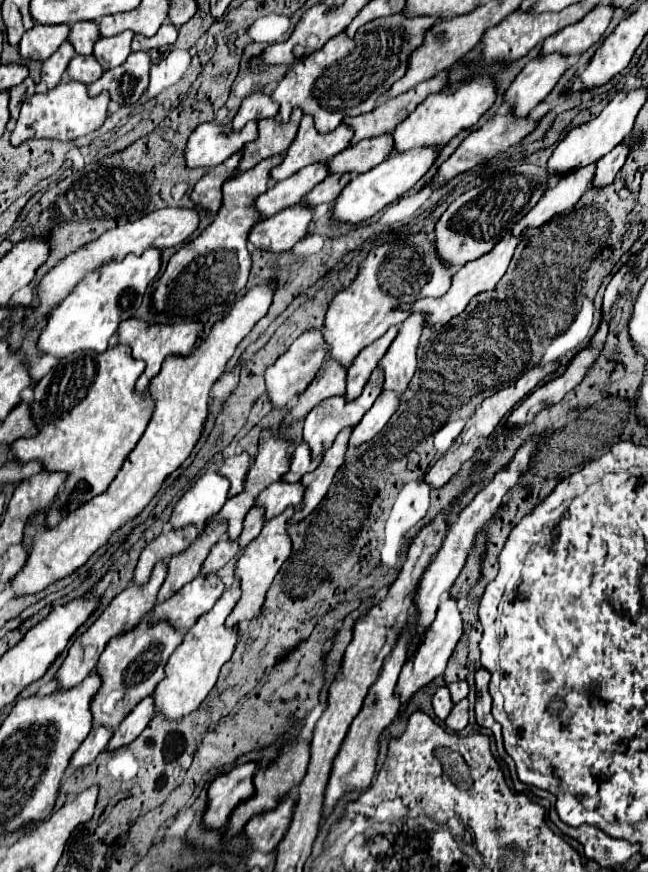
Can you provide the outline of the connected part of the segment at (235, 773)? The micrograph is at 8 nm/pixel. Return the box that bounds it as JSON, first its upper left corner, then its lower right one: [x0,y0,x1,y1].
[202,764,256,830]

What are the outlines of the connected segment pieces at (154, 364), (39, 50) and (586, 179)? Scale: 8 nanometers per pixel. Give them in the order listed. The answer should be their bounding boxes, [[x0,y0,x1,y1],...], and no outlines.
[[116,318,202,392],[20,26,70,60],[512,164,594,236]]

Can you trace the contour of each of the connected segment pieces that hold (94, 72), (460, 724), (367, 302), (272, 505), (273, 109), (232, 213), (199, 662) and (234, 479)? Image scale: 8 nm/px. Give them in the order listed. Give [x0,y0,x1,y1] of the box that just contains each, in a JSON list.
[[68,54,102,84],[446,698,468,732],[322,234,452,368],[254,482,304,520],[232,92,278,130],[152,156,282,318],[152,582,240,722],[218,452,250,496]]

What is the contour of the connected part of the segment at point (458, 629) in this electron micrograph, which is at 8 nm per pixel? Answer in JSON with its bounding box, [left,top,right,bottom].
[396,596,464,704]

